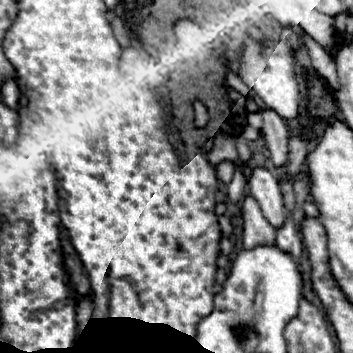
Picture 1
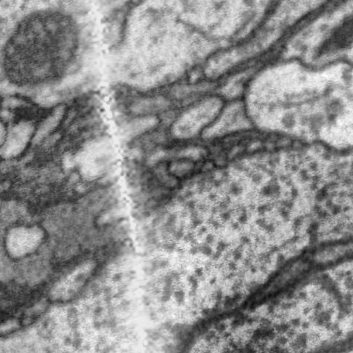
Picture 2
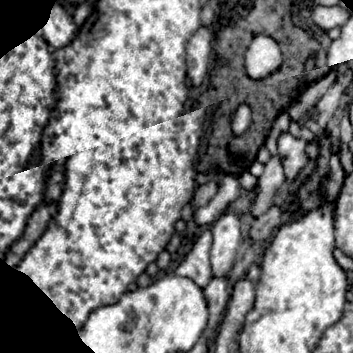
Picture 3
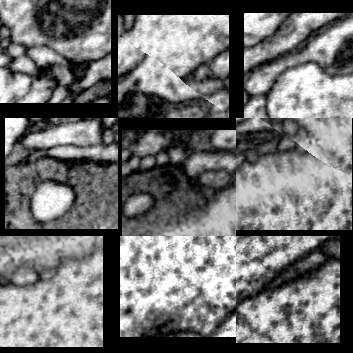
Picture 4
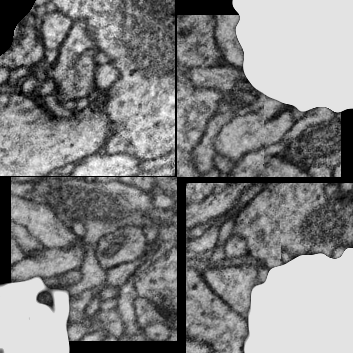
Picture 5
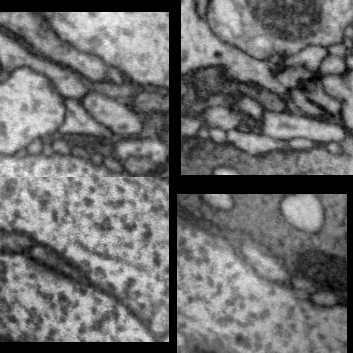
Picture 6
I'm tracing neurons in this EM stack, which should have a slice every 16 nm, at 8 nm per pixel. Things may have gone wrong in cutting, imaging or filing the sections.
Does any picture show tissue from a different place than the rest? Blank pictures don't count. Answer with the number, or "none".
5

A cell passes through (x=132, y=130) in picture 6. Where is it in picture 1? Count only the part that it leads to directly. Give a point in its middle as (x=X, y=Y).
(x=261, y=187)

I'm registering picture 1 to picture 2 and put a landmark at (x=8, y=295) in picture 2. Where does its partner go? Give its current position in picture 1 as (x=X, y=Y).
(x=139, y=7)

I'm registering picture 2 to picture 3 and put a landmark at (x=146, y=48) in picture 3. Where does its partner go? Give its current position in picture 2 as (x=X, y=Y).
(x=107, y=321)

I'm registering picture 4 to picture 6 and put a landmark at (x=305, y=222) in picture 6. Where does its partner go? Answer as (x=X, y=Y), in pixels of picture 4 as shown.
(x=50, y=212)

